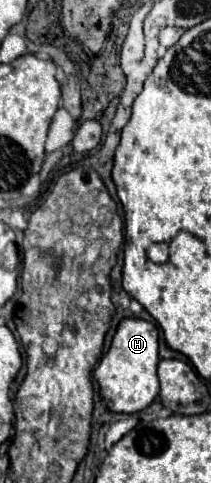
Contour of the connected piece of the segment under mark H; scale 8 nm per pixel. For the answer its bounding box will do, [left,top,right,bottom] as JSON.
[94,319,158,413]

